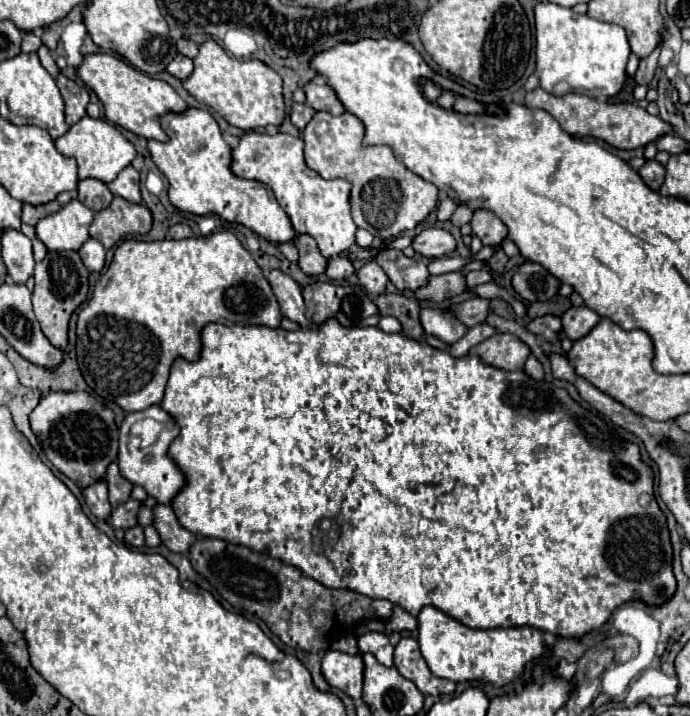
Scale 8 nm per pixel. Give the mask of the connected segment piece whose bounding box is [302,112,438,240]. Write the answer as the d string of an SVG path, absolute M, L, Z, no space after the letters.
M316 112L314 118L308 122L308 126L302 132L304 138L304 158L306 164L316 170L322 178L344 178L352 184L350 190L350 206L352 206L352 218L358 228L368 230L372 236L390 240L398 236L404 230L416 228L436 206L438 202L438 188L414 172L410 172L404 164L400 164L390 146L362 146L364 138L364 124L350 112L344 112L342 116L332 116L328 112Z

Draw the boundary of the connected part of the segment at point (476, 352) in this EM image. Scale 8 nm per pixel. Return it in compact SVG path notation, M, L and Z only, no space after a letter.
M494 334L492 338L476 344L470 354L500 370L520 370L530 356L530 348L512 334Z

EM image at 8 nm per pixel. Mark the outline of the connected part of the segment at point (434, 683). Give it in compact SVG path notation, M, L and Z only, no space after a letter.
M402 638L394 650L394 666L402 676L412 680L422 694L430 696L440 696L440 694L452 694L456 684L452 680L436 678L426 660L420 654L418 642L414 638Z

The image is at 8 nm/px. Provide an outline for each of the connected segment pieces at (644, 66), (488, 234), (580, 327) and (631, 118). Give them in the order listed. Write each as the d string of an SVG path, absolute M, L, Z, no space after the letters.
M656 48L650 56L646 56L646 58L640 60L638 72L636 72L636 76L634 76L638 84L650 84L650 80L654 78L656 66L658 66L658 56L660 56L660 48Z
M478 210L474 212L474 218L470 222L472 232L482 240L482 244L490 244L490 246L498 246L502 244L502 240L506 238L508 230L502 224L500 218L496 218L492 212L488 210Z
M572 306L562 314L562 326L570 340L578 340L586 336L598 324L598 320L600 316L586 306L580 306L580 308Z
M536 88L526 94L526 106L528 108L542 108L550 112L560 126L572 134L572 136L594 136L602 138L606 144L622 150L634 150L642 148L648 142L654 142L658 136L670 130L670 126L660 116L650 116L644 108L636 105L636 102L611 103L605 100L594 100L582 94L566 94L566 96L554 96L542 88Z

